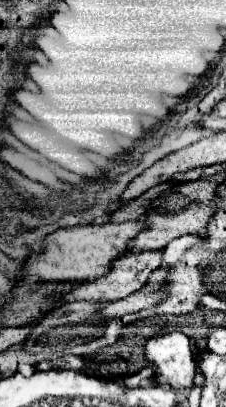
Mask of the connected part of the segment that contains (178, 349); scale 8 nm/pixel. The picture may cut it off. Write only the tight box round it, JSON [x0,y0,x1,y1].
[143,332,195,390]

